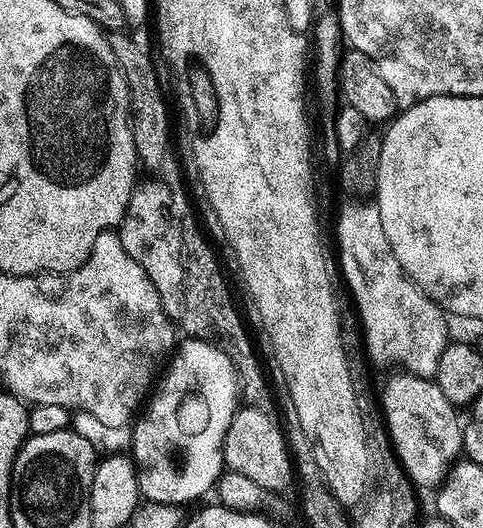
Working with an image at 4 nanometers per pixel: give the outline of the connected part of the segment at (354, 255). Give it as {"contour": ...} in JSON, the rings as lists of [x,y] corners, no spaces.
{"contour":[[[374,202],[371,203],[351,203],[348,207],[343,207],[339,211],[339,263],[343,266],[343,275],[347,278],[347,287],[351,290],[351,295],[355,298],[355,303],[359,306],[359,319],[363,322],[363,335],[367,338],[367,351],[371,354],[370,362],[372,364],[380,363],[383,367],[395,367],[391,369],[402,369],[404,372],[413,375],[422,375],[424,377],[434,376],[435,370],[439,367],[441,361],[441,353],[447,348],[449,342],[449,336],[447,336],[447,323],[445,318],[445,312],[438,303],[434,303],[420,289],[410,277],[403,272],[401,265],[397,261],[397,257],[393,253],[393,249],[389,245],[389,237],[385,237],[385,229],[381,225],[381,213],[378,206]]]}

